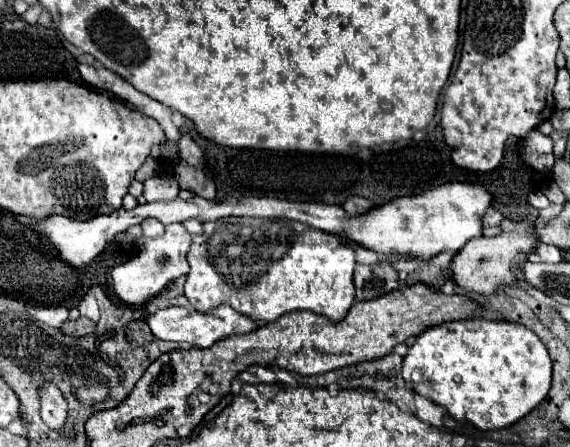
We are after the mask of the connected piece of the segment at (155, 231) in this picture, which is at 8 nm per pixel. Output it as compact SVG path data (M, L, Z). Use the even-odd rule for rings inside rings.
M144 219L142 229L144 229L144 237L158 237L162 235L164 225L158 219Z

